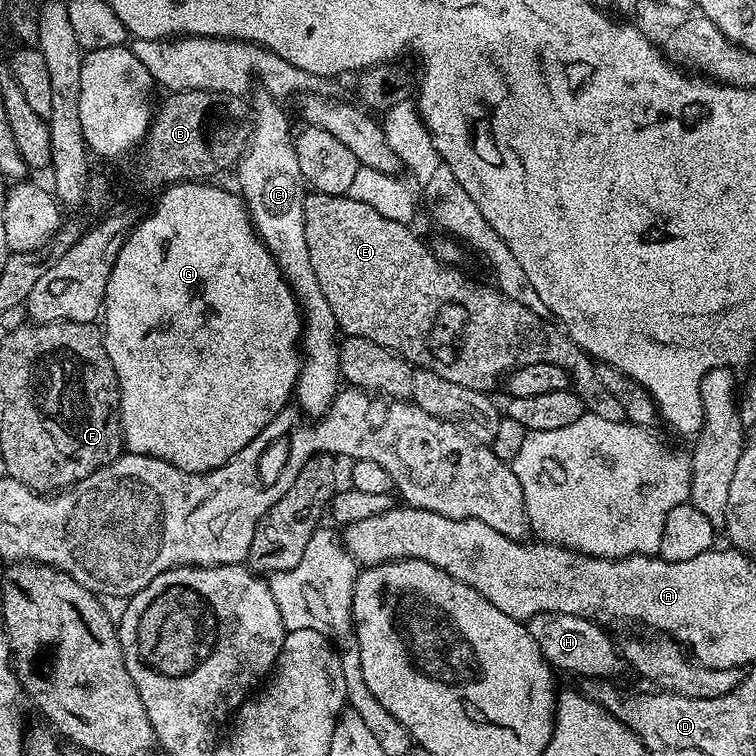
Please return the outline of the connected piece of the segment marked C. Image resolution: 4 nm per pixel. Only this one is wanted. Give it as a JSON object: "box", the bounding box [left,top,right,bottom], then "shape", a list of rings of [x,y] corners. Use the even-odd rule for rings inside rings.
{"box":[234,90,342,418],"shape":[[[263,90],[257,92],[257,96],[250,100],[252,132],[250,128],[244,151],[234,165],[234,173],[236,172],[236,180],[240,183],[239,195],[243,196],[244,205],[248,207],[248,214],[252,217],[253,228],[276,259],[276,265],[296,296],[302,317],[302,363],[296,379],[294,400],[299,411],[308,415],[305,417],[319,418],[326,415],[332,400],[342,388],[338,329],[334,310],[330,310],[330,302],[326,302],[326,297],[322,295],[322,286],[318,286],[318,278],[314,278],[314,266],[310,266],[310,250],[306,250],[306,185],[302,166],[298,166],[292,124],[288,121],[282,106],[284,104],[279,99]]]}

